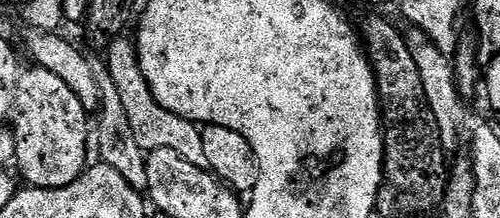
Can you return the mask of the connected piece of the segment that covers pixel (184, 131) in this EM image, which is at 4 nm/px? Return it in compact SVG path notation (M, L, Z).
M119 37L110 40L105 48L107 51L106 55L104 54L104 62L120 93L120 102L124 104L124 113L128 113L128 125L132 125L132 133L136 136L136 142L147 153L156 149L172 149L176 153L180 153L180 157L184 157L184 161L192 161L192 165L197 167L206 167L204 141L199 124L164 109L164 105L160 105L160 101L156 101L142 72L135 40L126 38Z

